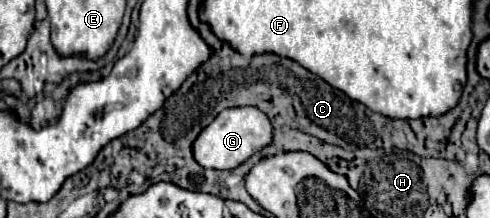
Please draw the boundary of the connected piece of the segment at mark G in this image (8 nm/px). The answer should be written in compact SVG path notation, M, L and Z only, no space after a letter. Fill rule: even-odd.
M233 107L221 111L193 141L193 157L201 167L233 169L253 155L253 151L271 143L273 127L265 113L255 107Z

